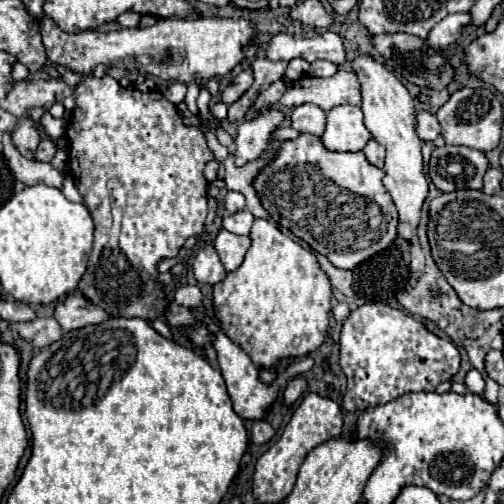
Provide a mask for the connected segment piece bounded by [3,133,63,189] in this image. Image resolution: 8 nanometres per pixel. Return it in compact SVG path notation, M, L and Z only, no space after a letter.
M9 133L3 135L3 145L5 145L3 153L9 161L9 167L23 185L43 183L43 185L49 185L49 187L63 189L63 173L53 169L49 163L37 163L37 161L25 159L19 151L15 151Z

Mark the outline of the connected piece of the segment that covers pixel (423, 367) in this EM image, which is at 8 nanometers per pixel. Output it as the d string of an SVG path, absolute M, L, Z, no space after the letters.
M365 303L351 311L351 315L343 323L339 347L341 369L347 377L347 393L343 397L343 407L347 411L385 405L387 401L397 399L409 391L435 391L439 383L451 381L461 369L461 355L451 341L437 337L421 321L413 319L401 309L393 309L383 303Z

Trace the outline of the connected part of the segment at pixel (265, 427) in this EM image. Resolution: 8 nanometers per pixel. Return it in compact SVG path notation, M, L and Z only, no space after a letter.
M255 421L253 427L251 427L251 441L257 443L257 445L267 443L273 435L275 435L275 431L267 421Z

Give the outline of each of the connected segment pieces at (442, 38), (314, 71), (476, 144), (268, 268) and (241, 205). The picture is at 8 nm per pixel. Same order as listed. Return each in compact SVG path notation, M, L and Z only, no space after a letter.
M459 13L459 15L447 15L447 19L443 19L441 23L437 23L429 35L425 37L425 47L433 47L433 49L445 49L451 43L457 41L457 37L461 35L463 27L469 25L469 13Z
M315 61L311 63L309 75L312 77L330 77L339 71L337 65L333 65L331 61Z
M459 89L449 101L437 111L437 119L443 127L443 139L449 145L465 145L471 149L479 149L483 153L495 149L501 141L501 123L503 123L503 105L495 97L493 91L479 89Z
M255 219L249 237L251 247L247 249L243 265L237 271L227 273L223 283L213 287L213 305L217 309L223 333L239 343L257 367L271 367L279 359L303 357L325 341L333 289L327 273L319 267L317 257L309 249L295 243L289 235L285 235L273 221Z
M229 191L227 197L225 197L225 209L227 209L227 213L243 211L243 209L247 209L247 201L245 201L245 197L241 193Z

